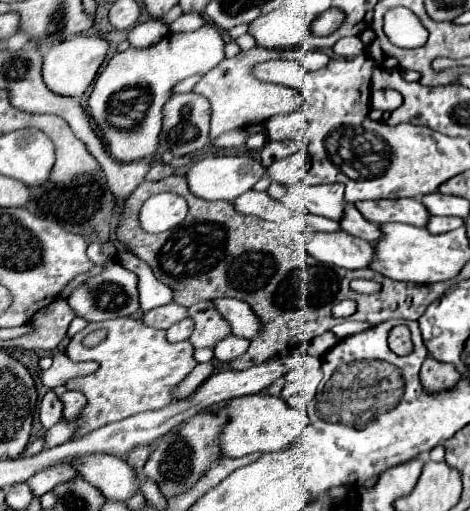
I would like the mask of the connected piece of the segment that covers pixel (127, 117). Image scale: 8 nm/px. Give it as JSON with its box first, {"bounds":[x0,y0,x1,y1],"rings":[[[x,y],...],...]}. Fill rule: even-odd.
{"bounds":[88,23,222,163],"rings":[[[208,23],[190,33],[170,33],[150,49],[128,47],[126,51],[116,53],[98,75],[88,99],[90,117],[100,129],[108,153],[120,163],[152,161],[162,131],[162,107],[170,99],[174,85],[190,75],[208,73],[222,59],[222,35]]]}

